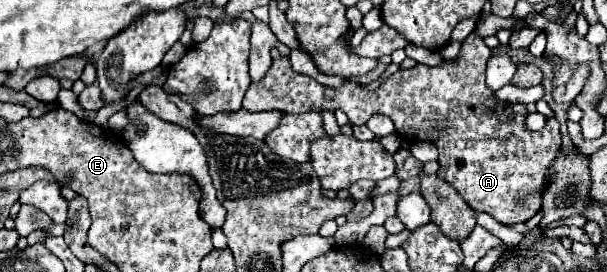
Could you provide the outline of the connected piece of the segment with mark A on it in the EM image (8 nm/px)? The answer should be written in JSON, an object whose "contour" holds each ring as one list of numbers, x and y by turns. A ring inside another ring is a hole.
{"contour":[[470,34,464,40,462,50,456,60,444,60,436,68,428,68,424,64,416,64,410,70,400,68,390,78,386,78,376,90,366,90,354,80,346,80,340,88,322,86,314,78,294,72,290,66,290,60,276,52,276,60,268,68,266,76,260,82,252,82,248,86,242,108,250,112,280,110,280,112,292,114,310,112,312,108,316,112,342,110,350,118,352,124,366,124,374,114,384,114,392,118,400,138,438,144,438,150,440,150,438,176,446,180,448,184,452,184,474,210,492,214,494,220,510,226,510,224,530,220,542,208,540,198,548,184,546,174,562,150,562,136,560,136,560,124,556,120,550,120,538,132,528,130,526,106,520,102,504,102,496,98,496,92,490,90,484,82,484,70,486,70,486,62,490,54,492,50,484,44,484,40,478,40,474,34]]}

